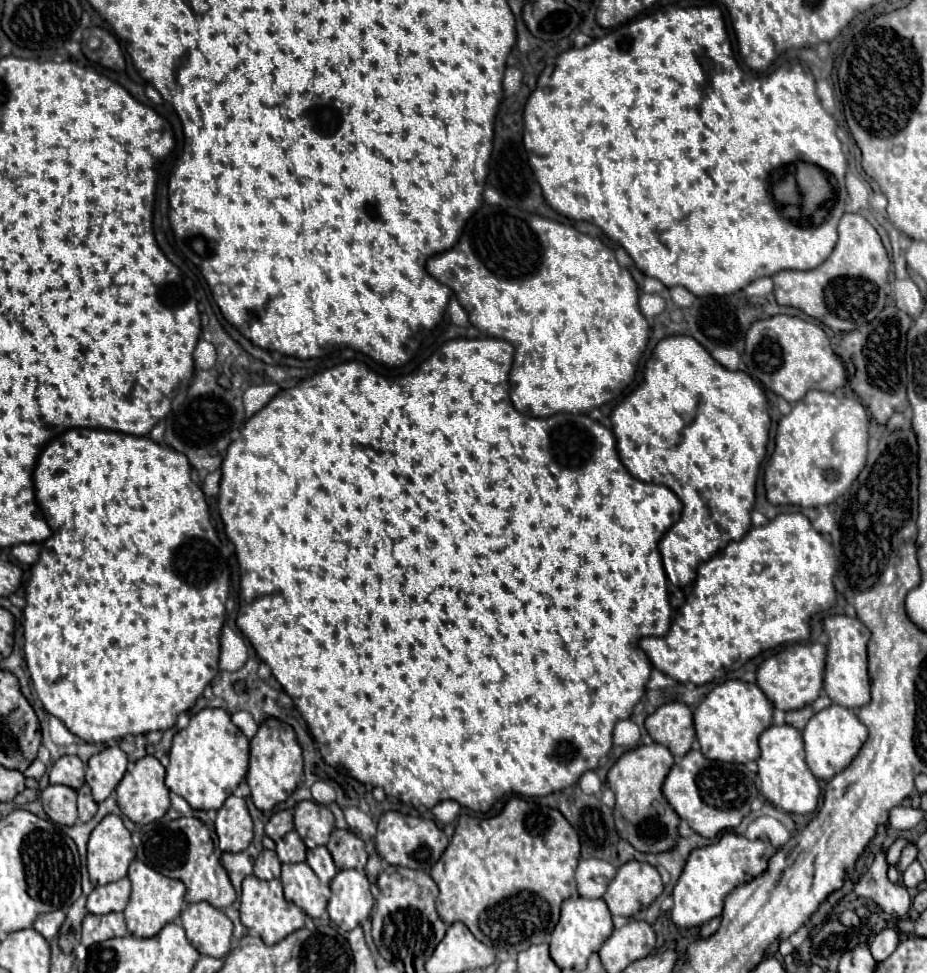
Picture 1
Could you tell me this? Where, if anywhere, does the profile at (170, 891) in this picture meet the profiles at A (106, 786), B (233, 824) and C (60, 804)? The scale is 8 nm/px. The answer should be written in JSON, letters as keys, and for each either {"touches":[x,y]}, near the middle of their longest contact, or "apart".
{"A":"apart","B":"apart","C":"apart"}

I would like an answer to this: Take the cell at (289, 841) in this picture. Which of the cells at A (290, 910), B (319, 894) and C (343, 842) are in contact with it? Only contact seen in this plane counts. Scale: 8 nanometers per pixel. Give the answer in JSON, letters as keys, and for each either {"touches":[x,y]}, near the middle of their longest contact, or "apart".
{"A":"apart","B":{"touches":[293,862]},"C":"apart"}

